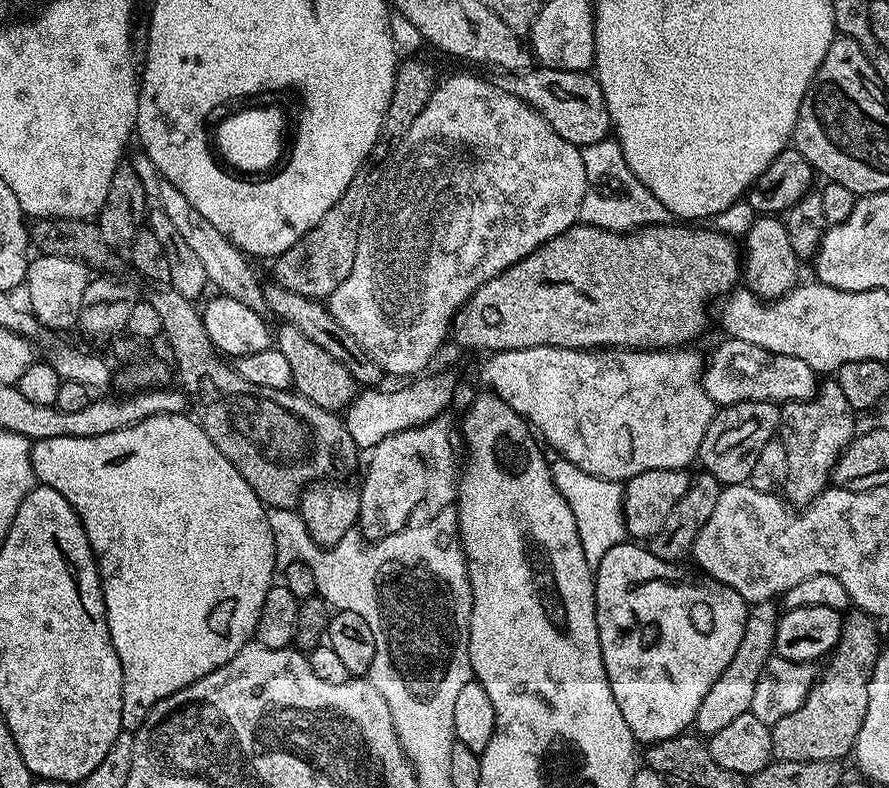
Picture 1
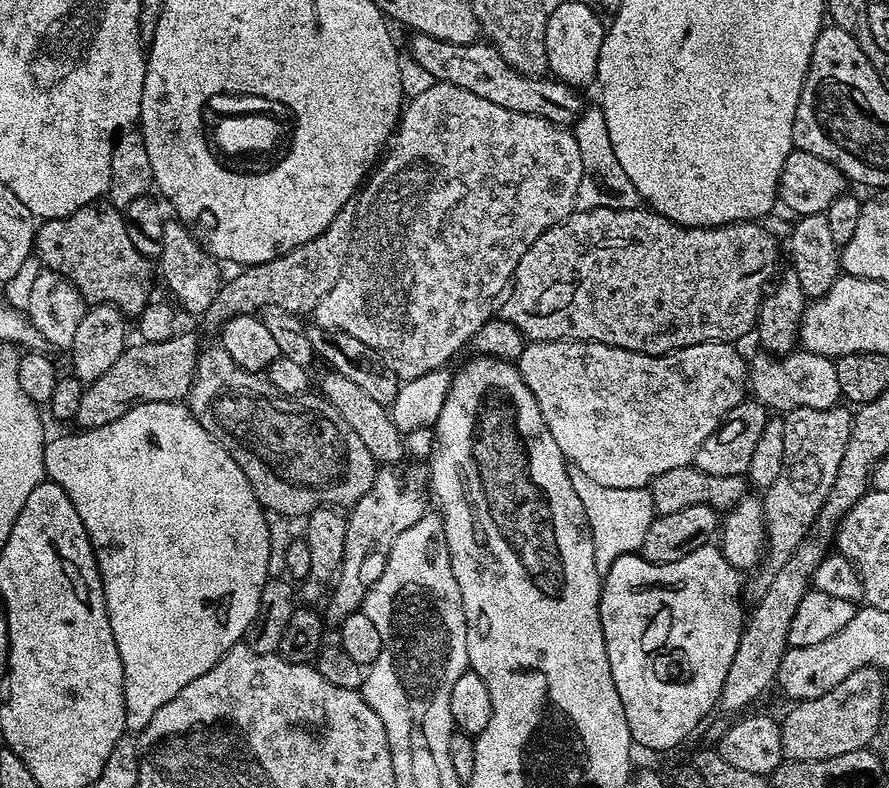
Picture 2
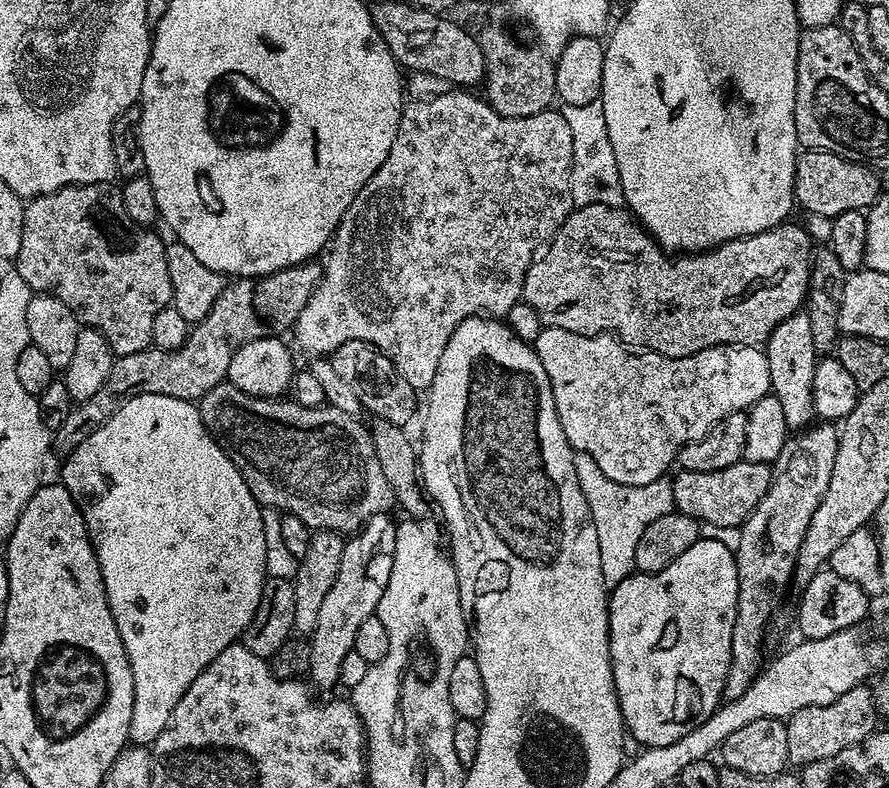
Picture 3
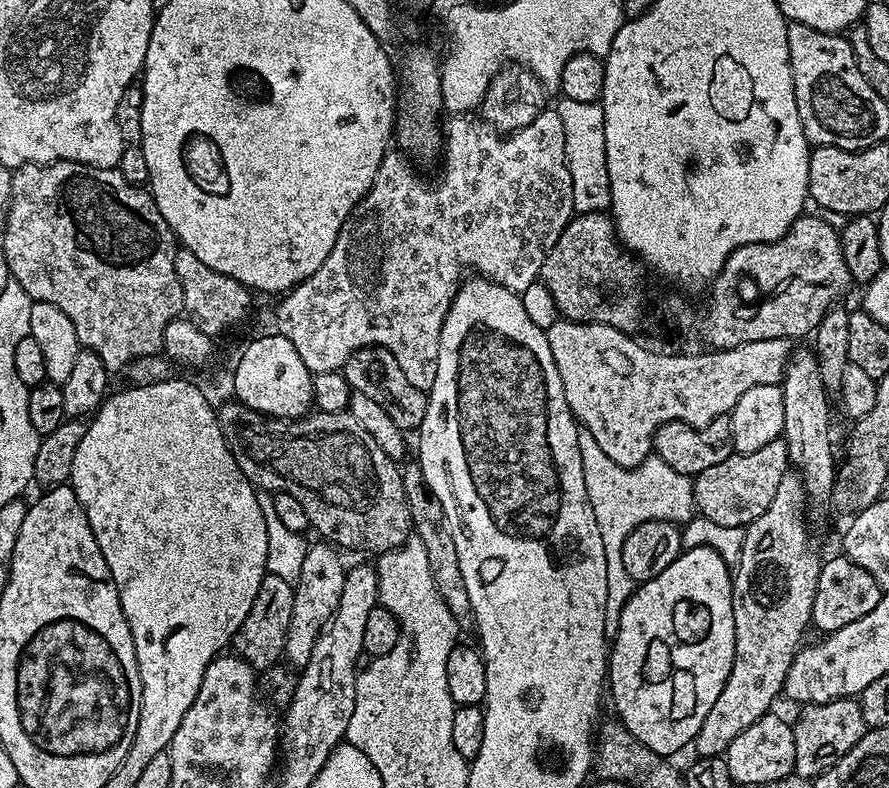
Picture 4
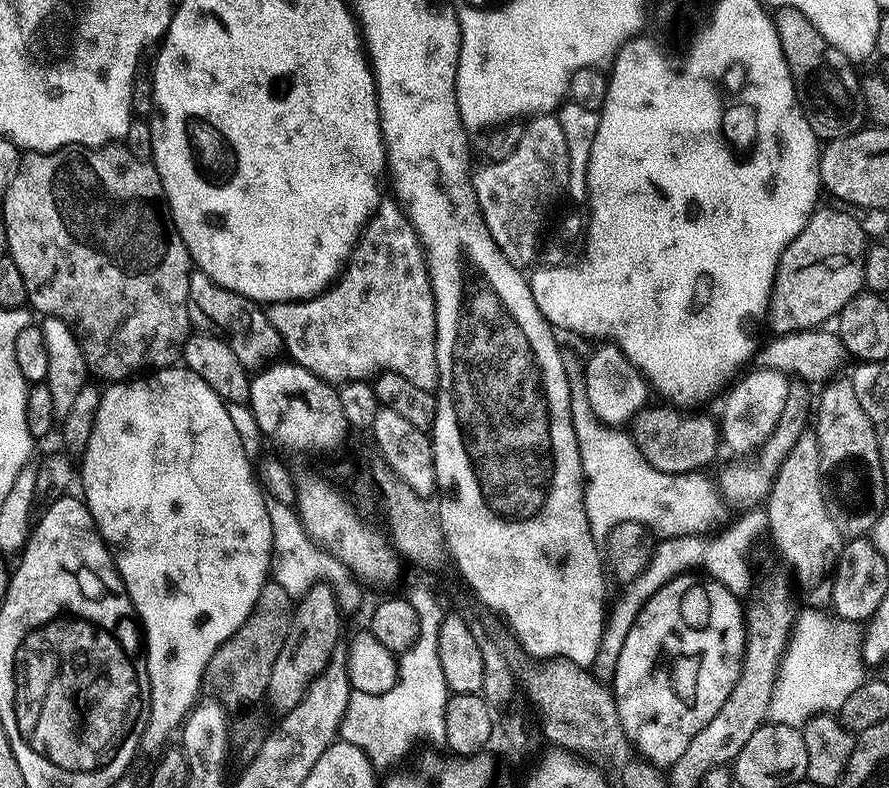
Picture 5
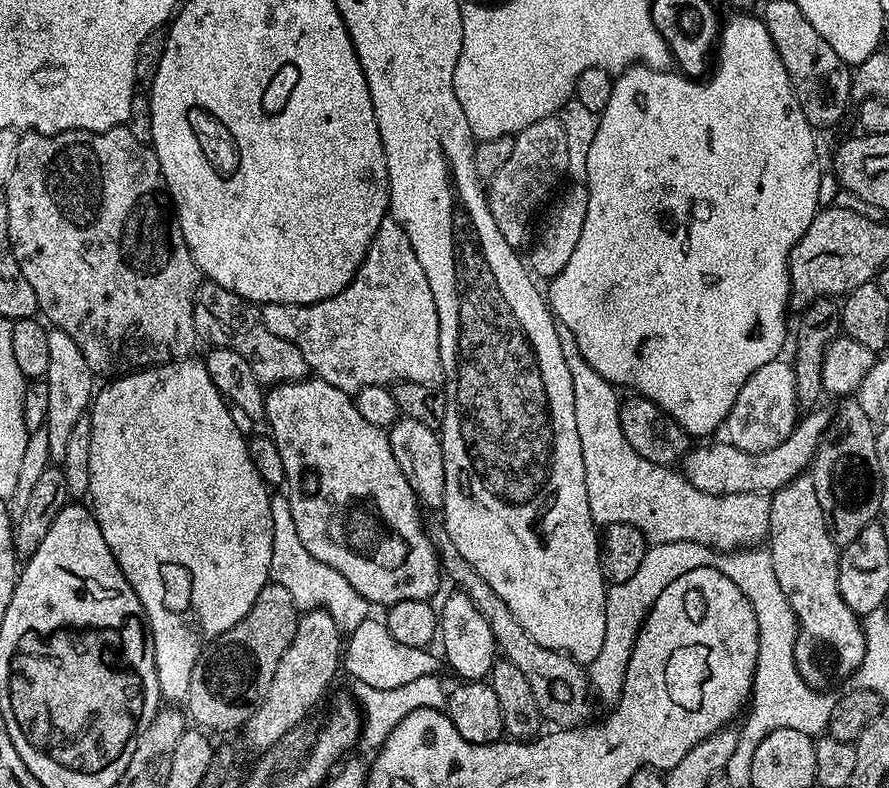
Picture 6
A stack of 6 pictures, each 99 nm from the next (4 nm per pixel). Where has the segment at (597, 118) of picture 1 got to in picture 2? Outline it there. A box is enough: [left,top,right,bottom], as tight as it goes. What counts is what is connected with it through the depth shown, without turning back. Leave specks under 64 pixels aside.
[410,34,585,126]

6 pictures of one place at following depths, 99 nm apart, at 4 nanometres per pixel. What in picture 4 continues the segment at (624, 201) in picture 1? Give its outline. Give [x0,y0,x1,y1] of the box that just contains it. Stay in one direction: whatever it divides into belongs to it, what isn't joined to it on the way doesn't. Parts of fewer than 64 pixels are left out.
[554,99,612,213]

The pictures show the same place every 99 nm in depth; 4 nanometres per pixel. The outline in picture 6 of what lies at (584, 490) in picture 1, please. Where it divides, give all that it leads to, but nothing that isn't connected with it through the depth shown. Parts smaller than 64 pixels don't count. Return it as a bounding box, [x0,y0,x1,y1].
[556,323,771,552]

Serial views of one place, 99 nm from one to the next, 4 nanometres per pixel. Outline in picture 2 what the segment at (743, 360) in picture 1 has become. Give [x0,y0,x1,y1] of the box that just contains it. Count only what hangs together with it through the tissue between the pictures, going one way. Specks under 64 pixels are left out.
[748,350,842,414]

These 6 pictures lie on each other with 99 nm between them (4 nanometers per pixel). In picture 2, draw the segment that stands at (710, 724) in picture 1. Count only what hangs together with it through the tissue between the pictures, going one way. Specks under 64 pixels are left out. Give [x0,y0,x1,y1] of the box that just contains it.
[719,538,826,714]

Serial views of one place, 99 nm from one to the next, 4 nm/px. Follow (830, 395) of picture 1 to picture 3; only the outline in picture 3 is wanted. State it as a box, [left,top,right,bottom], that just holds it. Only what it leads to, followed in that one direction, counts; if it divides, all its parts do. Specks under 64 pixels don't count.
[724,422,838,701]

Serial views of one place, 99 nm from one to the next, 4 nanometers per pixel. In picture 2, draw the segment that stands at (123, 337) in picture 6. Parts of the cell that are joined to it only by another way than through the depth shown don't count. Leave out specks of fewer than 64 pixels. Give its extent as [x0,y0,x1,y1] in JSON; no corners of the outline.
[34,202,153,318]

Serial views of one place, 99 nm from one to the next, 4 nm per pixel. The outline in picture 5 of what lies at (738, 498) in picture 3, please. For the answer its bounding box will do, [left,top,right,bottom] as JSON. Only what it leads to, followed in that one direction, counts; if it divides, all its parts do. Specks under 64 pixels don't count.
[718,378,814,506]

